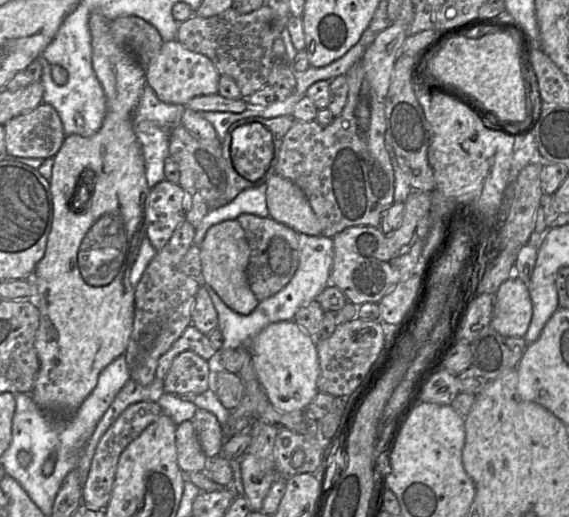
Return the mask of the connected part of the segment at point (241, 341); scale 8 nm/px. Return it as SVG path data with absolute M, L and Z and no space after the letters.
M297 233L299 243L299 264L291 280L276 294L259 301L256 308L242 315L229 308L215 291L206 286L218 314L218 327L223 335L222 350L249 346L252 339L269 324L294 320L296 312L310 303L330 284L334 258L333 238L324 235L311 236Z

